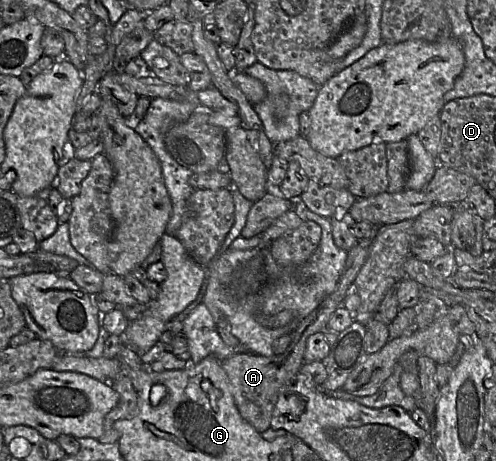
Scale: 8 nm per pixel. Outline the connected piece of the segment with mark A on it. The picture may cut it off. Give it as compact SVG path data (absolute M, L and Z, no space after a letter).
M359 240L349 252L346 264L334 291L307 317L298 322L295 330L290 334L291 343L281 355L264 357L252 353L237 353L222 362L241 417L252 425L260 434L270 428L275 404L281 391L289 386L301 370L308 338L317 332L327 330L327 324L333 313L343 305L347 294L354 291L353 284L361 267L369 254L370 240Z

